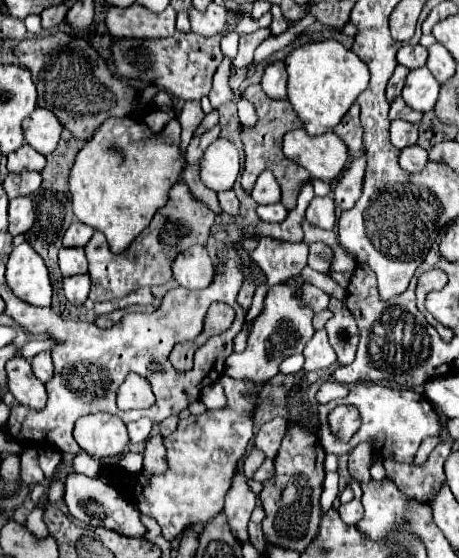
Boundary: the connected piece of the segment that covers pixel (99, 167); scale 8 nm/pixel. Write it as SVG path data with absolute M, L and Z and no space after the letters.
M131 117L109 119L85 143L71 169L69 191L71 191L73 213L81 223L105 233L111 251L121 253L149 225L155 211L167 203L169 191L175 183L181 181L185 167L187 167L187 159L183 151L179 149L179 145L167 141L163 137L163 131L151 133L143 121Z

